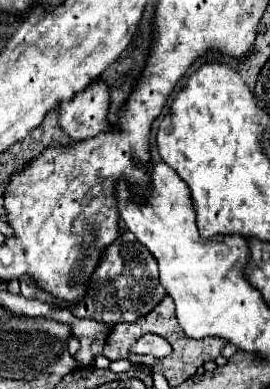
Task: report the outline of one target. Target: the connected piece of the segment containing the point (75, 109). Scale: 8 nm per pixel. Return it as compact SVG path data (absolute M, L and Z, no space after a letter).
M92 84L76 98L60 104L60 126L72 140L86 140L110 128L106 110L110 104L108 88Z

